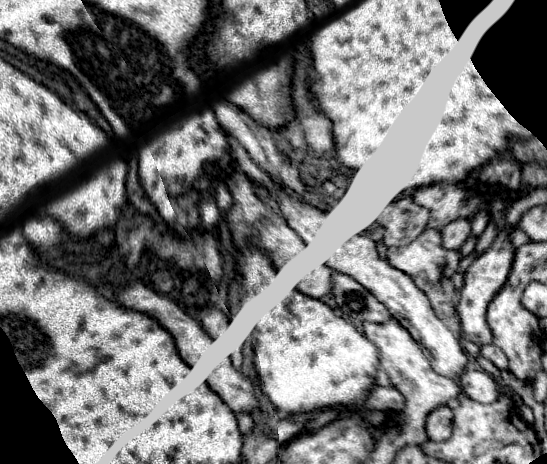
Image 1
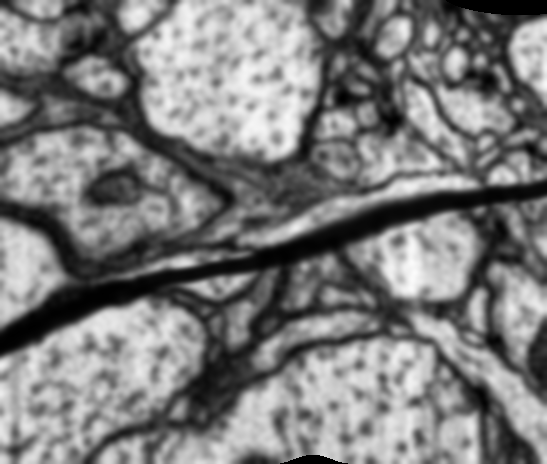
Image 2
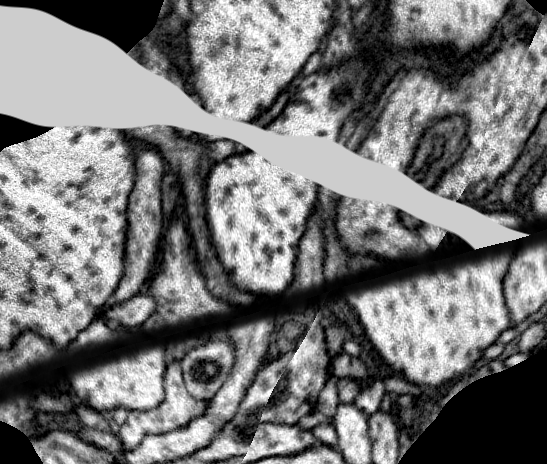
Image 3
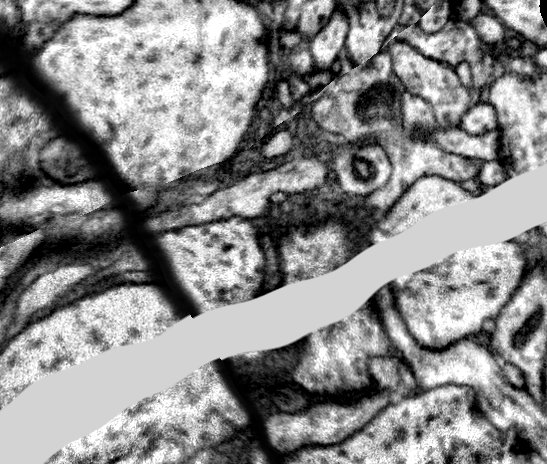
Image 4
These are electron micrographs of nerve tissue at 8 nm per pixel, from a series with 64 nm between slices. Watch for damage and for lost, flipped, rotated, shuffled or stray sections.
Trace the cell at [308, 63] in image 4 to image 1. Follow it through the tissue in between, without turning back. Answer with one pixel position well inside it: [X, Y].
[455, 233]

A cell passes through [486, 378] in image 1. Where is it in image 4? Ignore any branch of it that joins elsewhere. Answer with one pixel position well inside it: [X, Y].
[480, 119]

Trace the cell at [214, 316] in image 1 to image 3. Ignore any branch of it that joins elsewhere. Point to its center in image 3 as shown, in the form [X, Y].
[132, 313]

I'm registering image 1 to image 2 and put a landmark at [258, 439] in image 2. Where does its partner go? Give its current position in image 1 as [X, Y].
[49, 327]

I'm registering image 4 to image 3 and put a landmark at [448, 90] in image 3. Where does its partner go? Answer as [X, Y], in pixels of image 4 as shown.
[32, 189]

